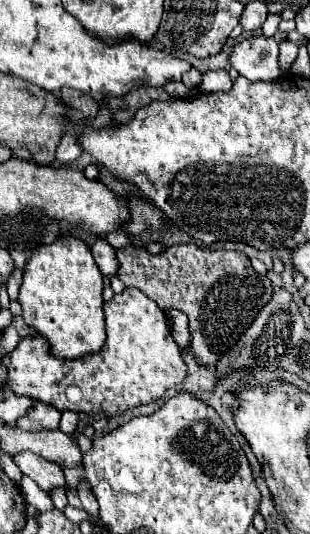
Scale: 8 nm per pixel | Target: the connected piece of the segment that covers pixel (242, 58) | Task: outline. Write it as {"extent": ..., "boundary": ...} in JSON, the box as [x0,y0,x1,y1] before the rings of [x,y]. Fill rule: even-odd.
{"extent":[231,35,285,81],"boundary":[[[263,35],[235,43],[231,65],[249,81],[275,81],[285,75],[279,65],[279,45]]]}

